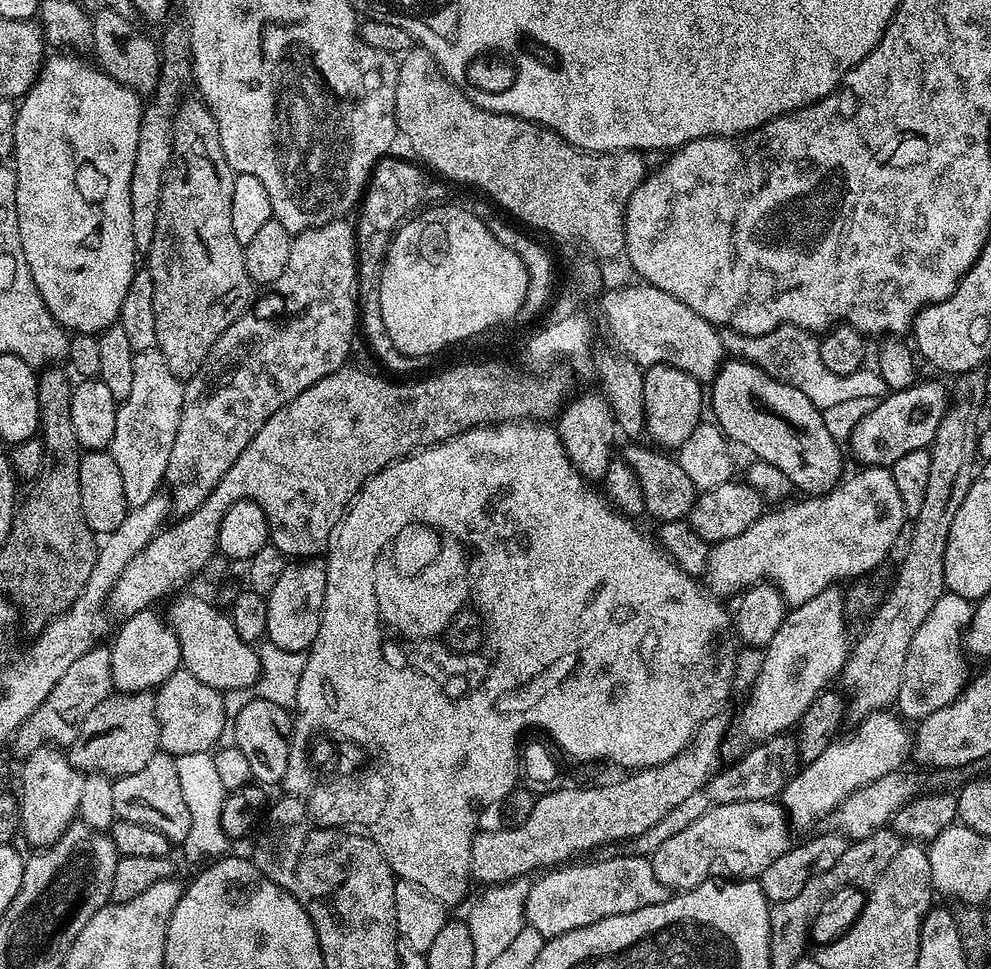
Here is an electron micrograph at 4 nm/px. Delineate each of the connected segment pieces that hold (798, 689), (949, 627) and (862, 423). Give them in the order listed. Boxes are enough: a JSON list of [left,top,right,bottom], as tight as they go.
[[740,586,850,742],[895,591,973,722],[850,380,950,466]]

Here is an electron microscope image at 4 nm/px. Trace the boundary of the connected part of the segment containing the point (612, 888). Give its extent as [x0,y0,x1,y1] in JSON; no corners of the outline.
[525,854,670,938]

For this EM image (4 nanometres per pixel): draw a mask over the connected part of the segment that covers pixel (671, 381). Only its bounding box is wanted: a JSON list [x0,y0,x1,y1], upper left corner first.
[643,364,706,450]

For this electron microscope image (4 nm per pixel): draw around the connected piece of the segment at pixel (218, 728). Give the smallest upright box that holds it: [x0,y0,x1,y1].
[154,668,228,757]

